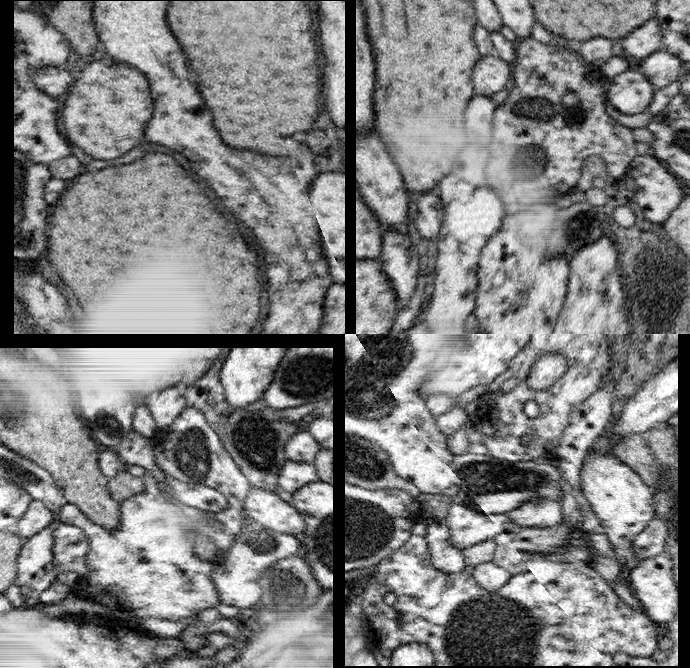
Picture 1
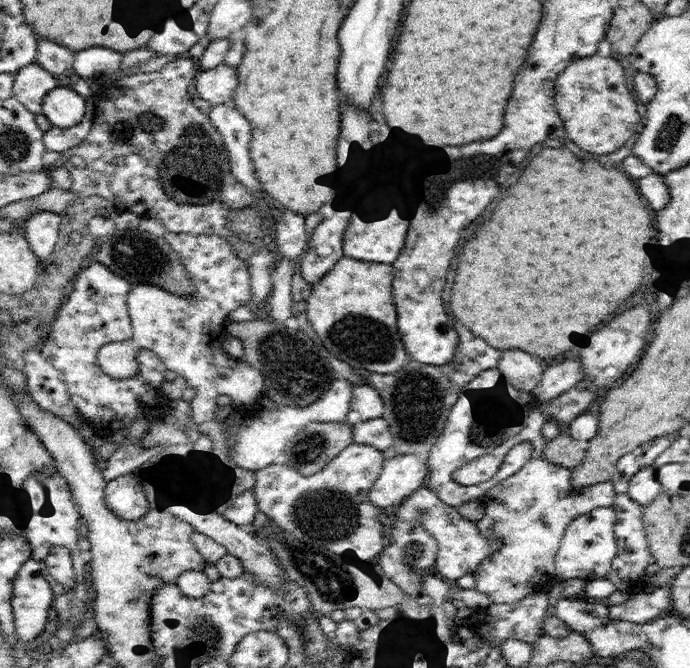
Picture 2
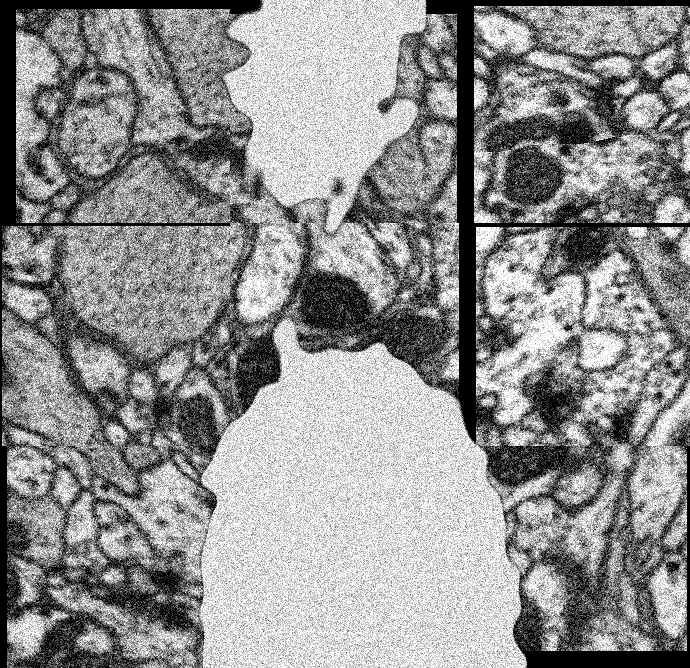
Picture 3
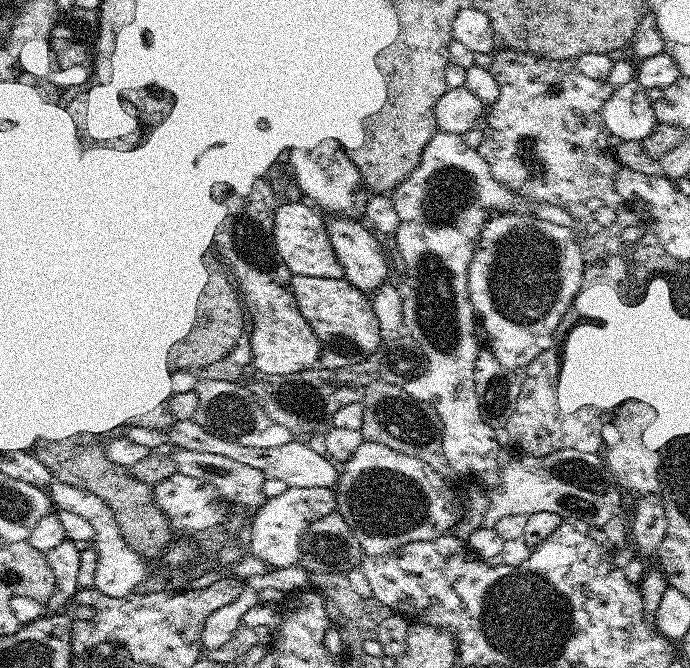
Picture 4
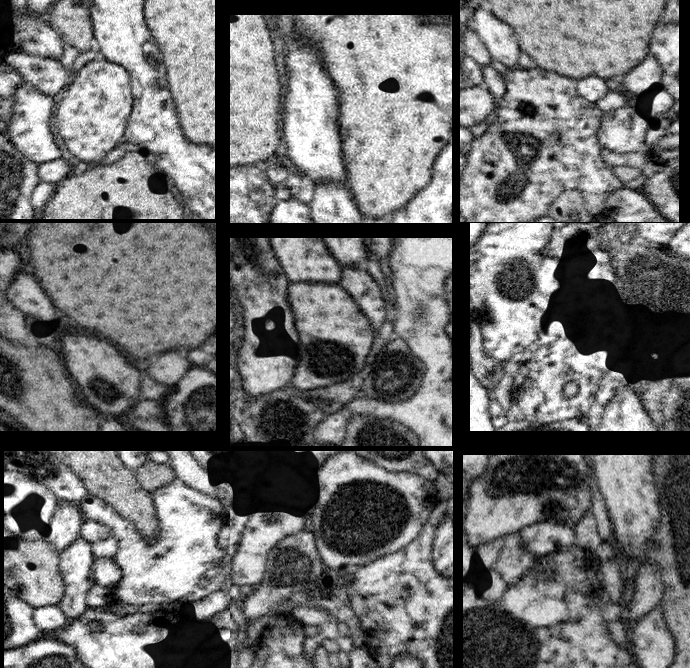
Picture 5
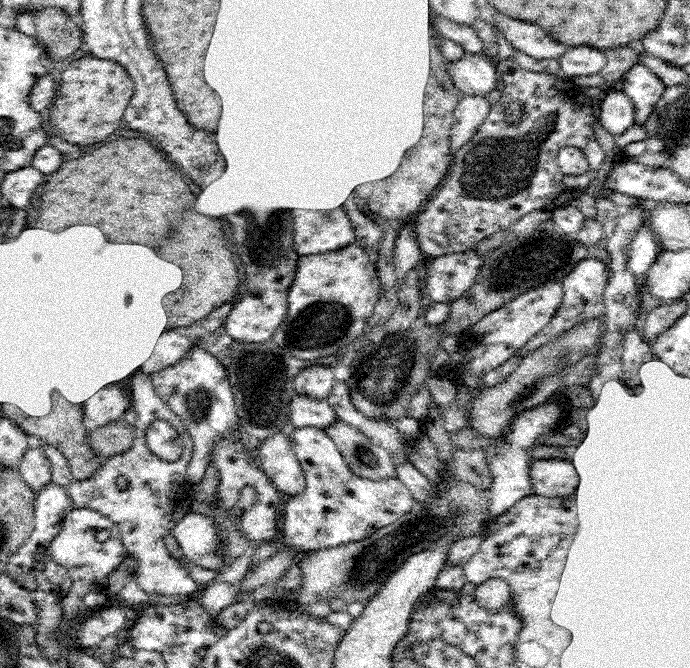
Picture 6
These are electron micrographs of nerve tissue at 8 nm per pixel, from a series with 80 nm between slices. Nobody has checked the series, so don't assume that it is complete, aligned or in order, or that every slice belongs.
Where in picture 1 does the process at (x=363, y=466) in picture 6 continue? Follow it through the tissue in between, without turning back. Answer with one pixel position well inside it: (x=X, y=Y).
(x=358, y=462)

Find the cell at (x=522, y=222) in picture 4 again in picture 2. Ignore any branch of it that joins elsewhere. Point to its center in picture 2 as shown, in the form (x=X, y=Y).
(x=188, y=335)

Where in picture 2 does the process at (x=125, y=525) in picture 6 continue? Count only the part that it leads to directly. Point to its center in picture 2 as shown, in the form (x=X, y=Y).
(x=529, y=511)

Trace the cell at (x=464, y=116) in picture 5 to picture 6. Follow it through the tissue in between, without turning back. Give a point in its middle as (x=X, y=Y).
(x=474, y=75)

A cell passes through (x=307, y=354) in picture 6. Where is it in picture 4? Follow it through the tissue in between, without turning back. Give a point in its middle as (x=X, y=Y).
(x=337, y=310)

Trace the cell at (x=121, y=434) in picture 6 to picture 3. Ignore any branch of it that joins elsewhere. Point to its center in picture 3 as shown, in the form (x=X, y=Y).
(x=138, y=456)

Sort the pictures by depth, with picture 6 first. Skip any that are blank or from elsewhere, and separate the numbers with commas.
6, 2, 3, 1, 5, 4

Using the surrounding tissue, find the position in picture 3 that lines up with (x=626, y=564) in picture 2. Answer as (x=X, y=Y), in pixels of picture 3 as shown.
(x=81, y=556)

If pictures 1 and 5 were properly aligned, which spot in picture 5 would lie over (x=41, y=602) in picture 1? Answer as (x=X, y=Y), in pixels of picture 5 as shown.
(x=90, y=611)

